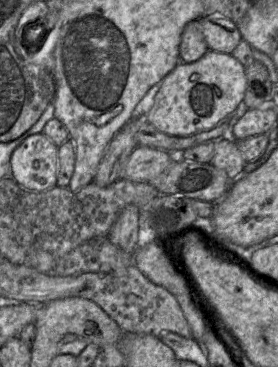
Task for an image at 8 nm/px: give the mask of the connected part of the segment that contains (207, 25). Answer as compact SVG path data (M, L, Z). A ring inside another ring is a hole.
M202 16L202 31L208 49L232 54L242 40L237 25L223 16Z

